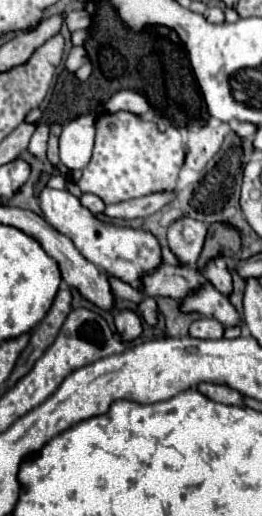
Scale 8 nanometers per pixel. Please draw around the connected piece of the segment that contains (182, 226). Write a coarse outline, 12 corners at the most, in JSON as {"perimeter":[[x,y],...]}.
{"perimeter":[[190,217],[168,229],[178,265],[198,261],[206,225]]}

